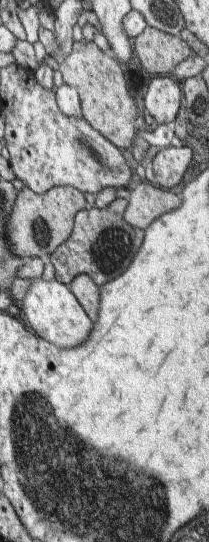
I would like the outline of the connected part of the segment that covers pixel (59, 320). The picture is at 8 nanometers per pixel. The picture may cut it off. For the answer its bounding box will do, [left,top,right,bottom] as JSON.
[16,276,93,348]

